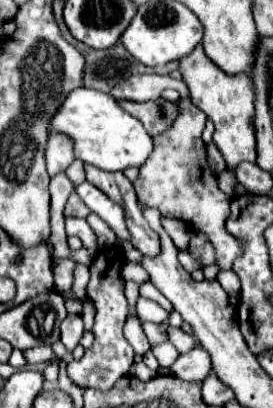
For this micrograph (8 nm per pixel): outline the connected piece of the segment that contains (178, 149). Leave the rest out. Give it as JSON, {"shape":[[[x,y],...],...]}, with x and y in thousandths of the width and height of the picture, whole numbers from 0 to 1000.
{"shape":[[[659,240],[645,250],[659,279],[645,299],[586,333],[564,333],[564,368],[542,382],[542,397],[513,412],[513,426],[491,446],[505,490],[571,505],[601,534],[645,534],[689,549],[703,564],[755,574],[791,618],[791,647],[806,662],[842,662],[857,637],[886,623],[886,588],[835,574],[821,544],[842,515],[842,480],[799,461],[791,426],[755,397],[755,353],[740,343],[740,319],[755,304],[755,279],[733,275],[696,240]]]}

